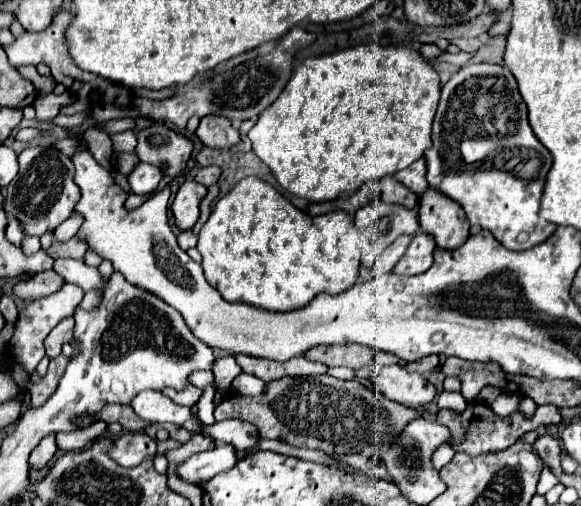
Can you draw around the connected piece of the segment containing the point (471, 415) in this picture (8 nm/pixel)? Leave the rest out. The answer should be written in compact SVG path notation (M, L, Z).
M470 400L466 404L464 412L454 412L454 410L440 410L436 414L436 422L446 426L450 430L450 438L448 444L456 450L456 452L466 452L470 456L478 456L478 454L490 454L490 452L500 452L506 450L508 446L512 446L522 434L536 430L538 426L548 426L548 424L560 424L562 416L560 416L560 408L554 404L544 404L544 406L536 406L534 416L524 416L520 412L516 412L510 418L500 418L498 414L492 412L492 408L488 408L486 404L480 404L476 400Z

